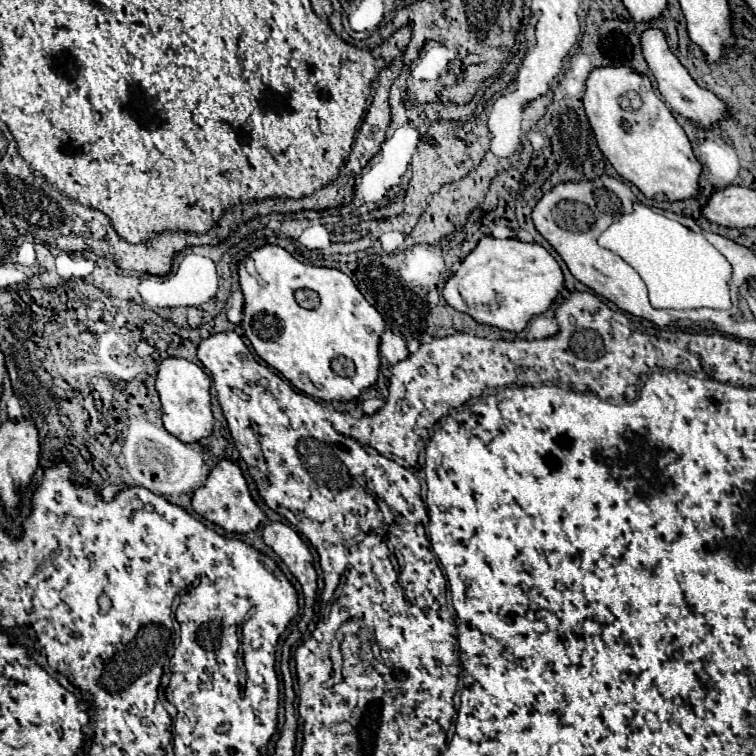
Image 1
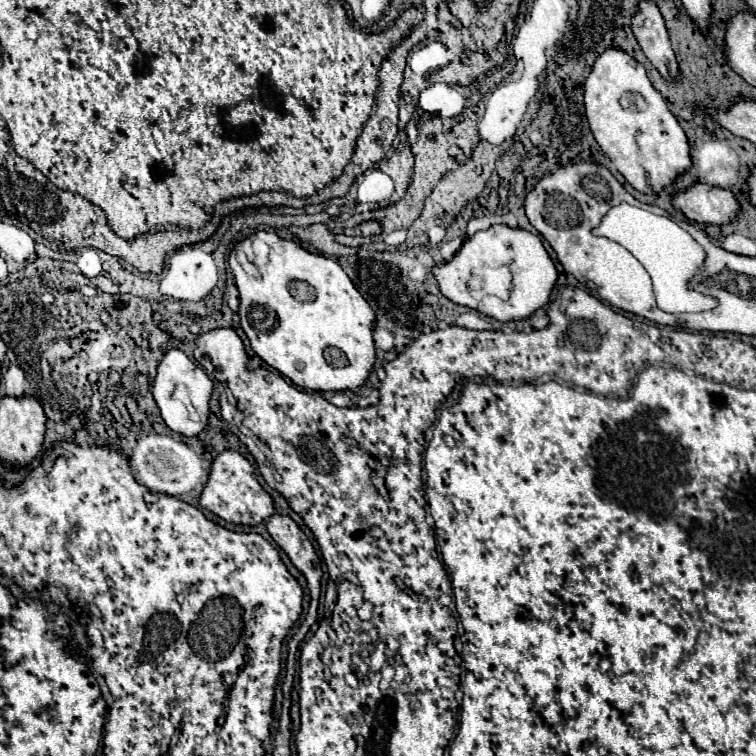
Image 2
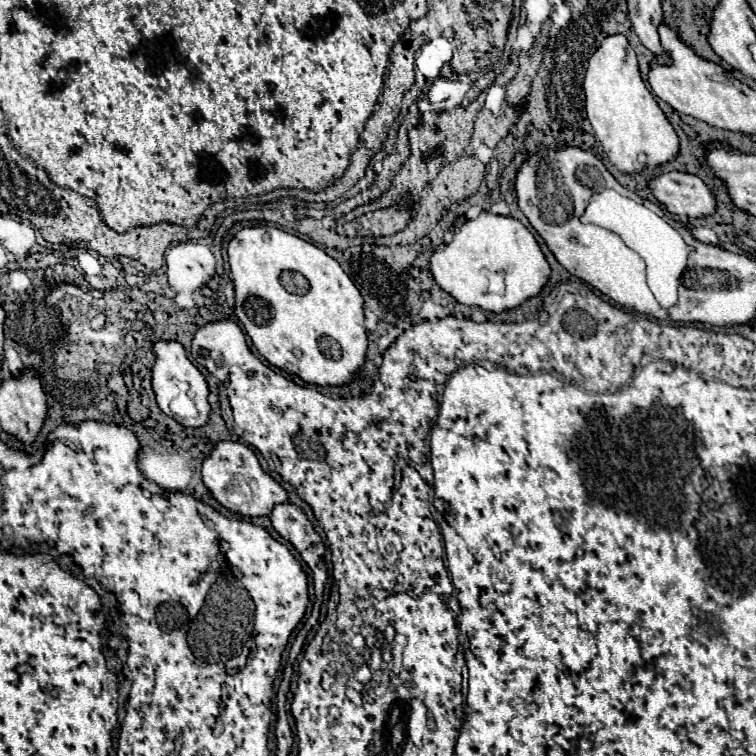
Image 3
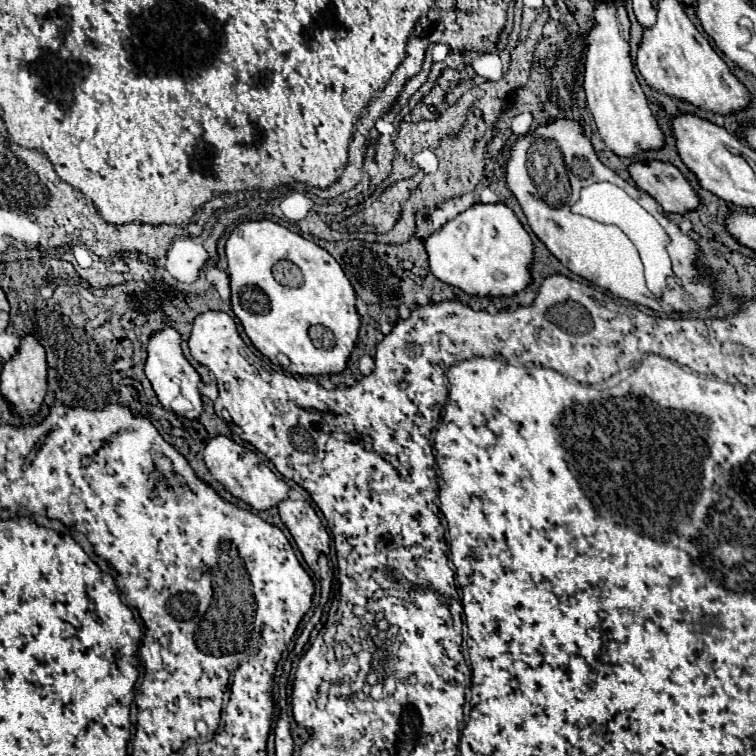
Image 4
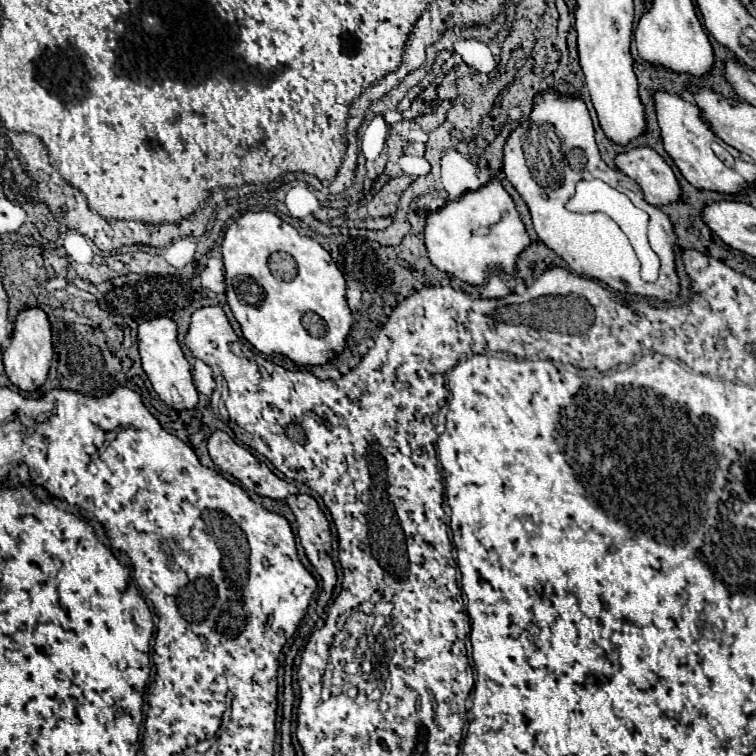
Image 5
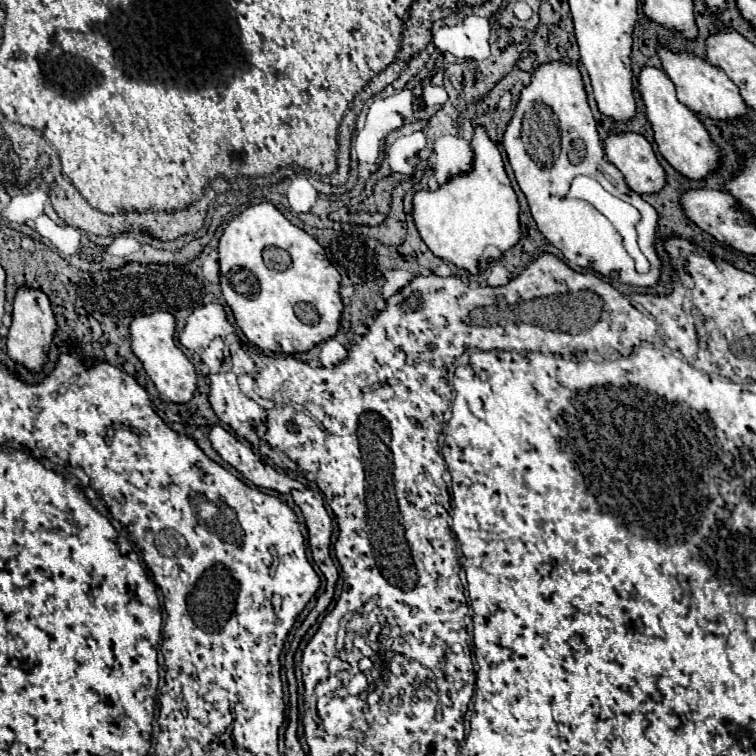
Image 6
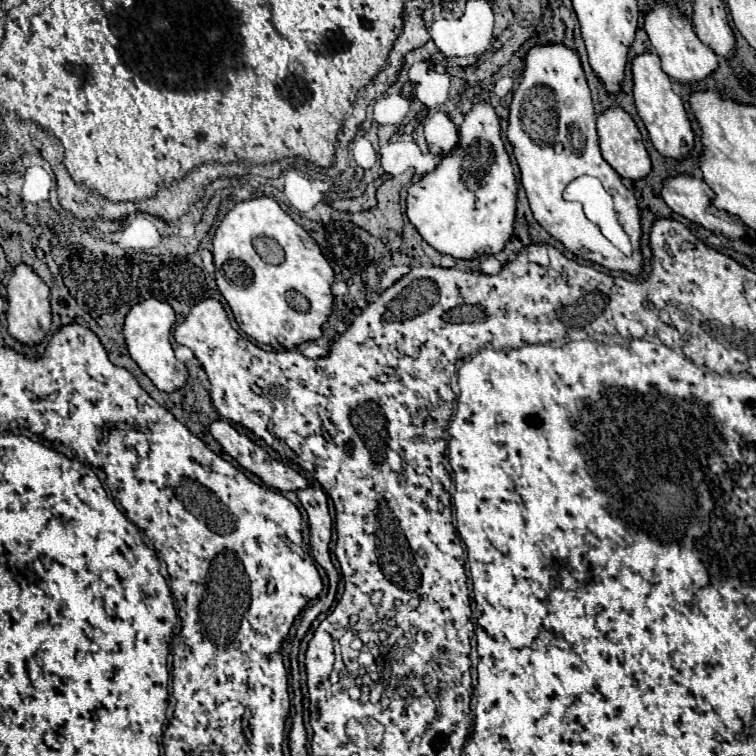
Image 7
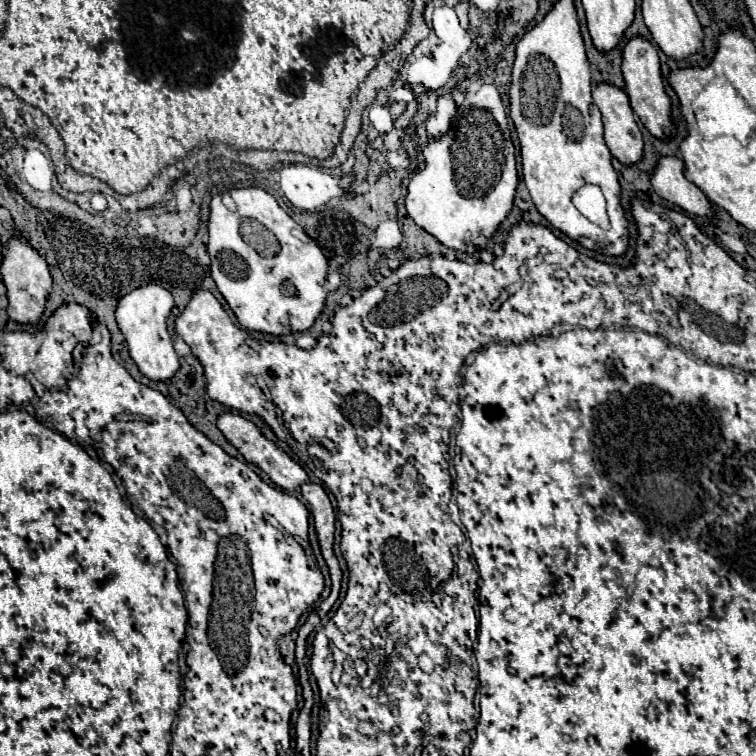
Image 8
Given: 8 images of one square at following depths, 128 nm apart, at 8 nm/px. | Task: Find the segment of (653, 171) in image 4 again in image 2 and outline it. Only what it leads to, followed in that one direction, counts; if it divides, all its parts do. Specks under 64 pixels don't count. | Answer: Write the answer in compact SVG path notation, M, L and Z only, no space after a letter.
M694 184L688 192L682 192L674 198L674 206L688 218L698 224L728 224L740 214L740 202L734 192Z

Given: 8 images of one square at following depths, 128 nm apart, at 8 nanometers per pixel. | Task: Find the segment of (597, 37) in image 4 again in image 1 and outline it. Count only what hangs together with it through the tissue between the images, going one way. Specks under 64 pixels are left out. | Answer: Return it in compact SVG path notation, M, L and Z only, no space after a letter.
M628 66L596 68L586 80L582 102L600 152L646 198L676 202L700 196L702 166L692 152L686 132L654 94L648 76Z

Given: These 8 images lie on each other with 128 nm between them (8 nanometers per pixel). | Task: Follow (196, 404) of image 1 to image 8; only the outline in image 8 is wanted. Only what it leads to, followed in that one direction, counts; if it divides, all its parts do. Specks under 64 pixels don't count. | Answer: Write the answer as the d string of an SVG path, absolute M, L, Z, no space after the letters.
M146 284L142 288L136 288L134 292L126 294L118 302L118 308L116 308L116 320L118 320L118 326L124 334L124 338L126 338L128 352L130 352L132 360L136 362L138 370L154 382L170 380L180 368L178 354L174 352L172 338L166 328L166 318L172 308L174 308L172 294L158 284Z

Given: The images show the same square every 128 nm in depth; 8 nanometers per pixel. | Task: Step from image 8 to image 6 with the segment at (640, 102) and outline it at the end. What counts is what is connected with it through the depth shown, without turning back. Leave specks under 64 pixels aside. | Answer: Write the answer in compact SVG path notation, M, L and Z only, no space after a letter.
M646 66L642 68L638 82L658 150L668 160L668 164L690 180L704 180L714 174L720 168L720 148L712 142L708 130L702 126L696 114L678 102L674 84L668 80L668 76L658 68Z

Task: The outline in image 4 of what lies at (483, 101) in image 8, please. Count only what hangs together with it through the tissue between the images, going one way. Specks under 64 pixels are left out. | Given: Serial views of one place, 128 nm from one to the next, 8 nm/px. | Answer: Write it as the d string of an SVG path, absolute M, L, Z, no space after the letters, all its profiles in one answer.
M474 204L466 212L458 214L452 222L444 224L442 230L434 232L426 240L426 252L430 256L430 270L432 274L450 284L460 288L470 296L490 296L490 298L506 298L516 296L532 282L532 262L534 262L534 244L530 234L524 230L516 214L506 204Z

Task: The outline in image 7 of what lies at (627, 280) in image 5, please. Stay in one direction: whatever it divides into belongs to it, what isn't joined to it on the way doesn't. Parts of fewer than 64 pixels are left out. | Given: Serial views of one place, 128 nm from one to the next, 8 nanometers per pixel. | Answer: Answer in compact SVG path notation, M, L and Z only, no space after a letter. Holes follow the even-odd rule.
M546 44L528 50L524 74L510 104L506 134L508 142L514 148L514 158L520 168L520 182L528 196L536 222L580 260L600 264L608 270L638 276L644 266L640 252L640 208L634 192L622 184L622 178L600 154L596 134L596 112L576 50L570 50L564 44ZM584 174L600 178L606 192L614 198L616 210L620 212L620 220L632 236L632 258L624 256L600 232L600 228L586 218L579 202L562 198L562 192L568 186L568 182Z

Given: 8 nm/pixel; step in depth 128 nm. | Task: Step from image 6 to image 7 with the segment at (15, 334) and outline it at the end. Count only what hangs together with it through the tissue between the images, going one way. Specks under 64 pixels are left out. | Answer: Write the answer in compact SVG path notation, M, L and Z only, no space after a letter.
M20 264L14 268L14 274L6 286L8 292L8 332L14 340L26 344L26 346L36 346L44 340L44 336L50 330L52 322L52 312L50 312L50 288L38 278L38 274L26 266Z

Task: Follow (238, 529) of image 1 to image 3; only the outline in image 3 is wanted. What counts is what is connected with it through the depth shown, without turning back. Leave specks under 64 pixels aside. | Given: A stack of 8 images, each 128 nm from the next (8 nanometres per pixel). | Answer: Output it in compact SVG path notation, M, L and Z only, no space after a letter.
M218 442L202 466L202 482L212 498L234 514L244 518L268 516L276 504L286 502L286 490L272 480L262 468L256 454L240 442Z

